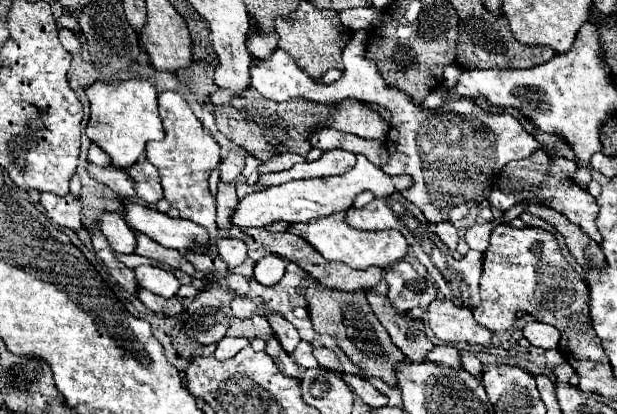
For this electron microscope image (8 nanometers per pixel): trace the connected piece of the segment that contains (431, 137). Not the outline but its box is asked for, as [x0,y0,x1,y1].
[251,31,559,221]

